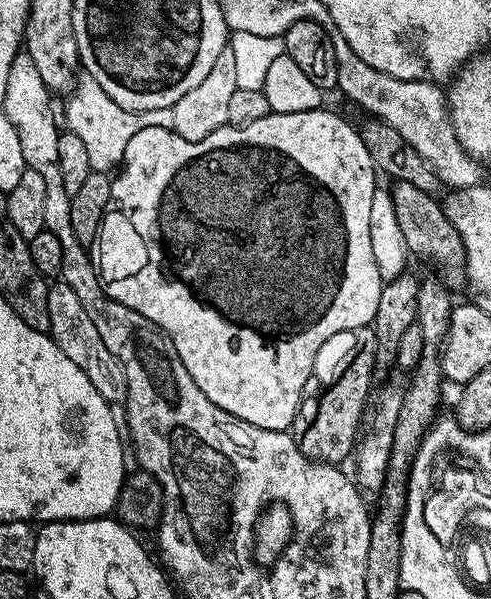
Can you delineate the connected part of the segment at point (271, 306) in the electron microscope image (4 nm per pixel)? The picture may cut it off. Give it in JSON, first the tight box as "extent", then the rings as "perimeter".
{"extent":[95,109,383,431],"perimeter":[[[318,109],[307,113],[271,113],[267,117],[259,117],[259,121],[226,125],[215,129],[215,133],[207,133],[207,137],[203,137],[203,141],[187,141],[187,137],[179,137],[179,133],[175,133],[167,127],[139,129],[139,133],[135,133],[135,137],[131,137],[131,141],[127,145],[125,160],[122,161],[116,174],[112,176],[110,201],[106,205],[105,216],[102,217],[101,228],[98,230],[95,242],[95,250],[97,249],[95,266],[101,280],[101,287],[107,293],[107,297],[127,305],[127,309],[135,309],[135,313],[147,317],[147,321],[151,321],[156,327],[161,328],[175,345],[175,353],[179,353],[183,365],[187,365],[187,373],[191,373],[191,377],[195,377],[195,385],[199,385],[199,389],[203,389],[203,393],[207,393],[208,399],[215,401],[215,405],[219,405],[219,409],[223,409],[251,425],[259,425],[259,429],[289,431],[292,423],[297,419],[297,410],[301,407],[301,398],[304,397],[305,386],[308,385],[309,378],[313,375],[313,366],[317,363],[317,354],[320,353],[321,346],[328,339],[333,339],[336,335],[343,334],[344,331],[356,333],[359,328],[370,326],[379,309],[379,293],[383,280],[379,273],[379,265],[375,265],[375,253],[371,253],[371,197],[379,190],[379,183],[377,183],[379,172],[371,161],[371,153],[367,153],[367,145],[363,145],[360,130],[356,126],[352,127],[343,116],[325,110]]]}

